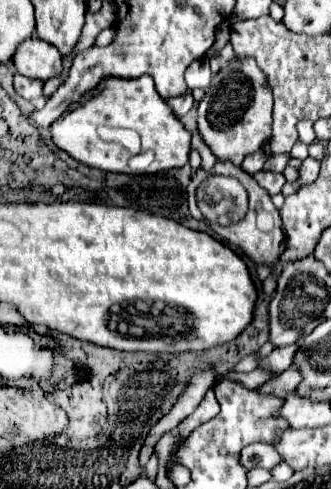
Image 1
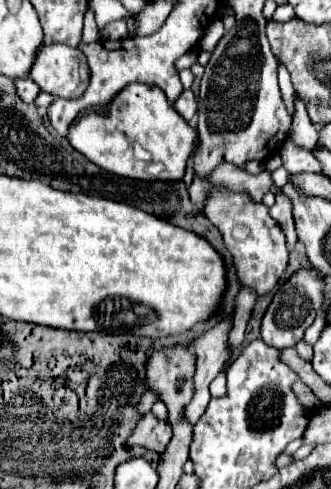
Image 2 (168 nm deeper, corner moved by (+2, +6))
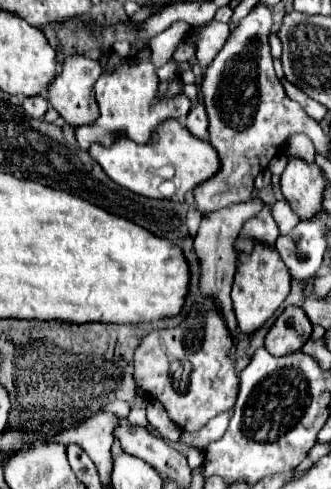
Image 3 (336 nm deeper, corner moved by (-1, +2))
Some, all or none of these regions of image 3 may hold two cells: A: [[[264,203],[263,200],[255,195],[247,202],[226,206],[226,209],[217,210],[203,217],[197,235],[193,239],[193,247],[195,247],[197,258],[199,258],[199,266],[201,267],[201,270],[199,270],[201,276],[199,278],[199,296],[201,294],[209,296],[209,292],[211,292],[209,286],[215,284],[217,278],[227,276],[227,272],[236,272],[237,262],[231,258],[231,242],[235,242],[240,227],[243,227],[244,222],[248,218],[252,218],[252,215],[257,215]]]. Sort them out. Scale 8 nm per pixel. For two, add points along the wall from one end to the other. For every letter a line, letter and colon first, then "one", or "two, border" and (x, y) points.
A: one

